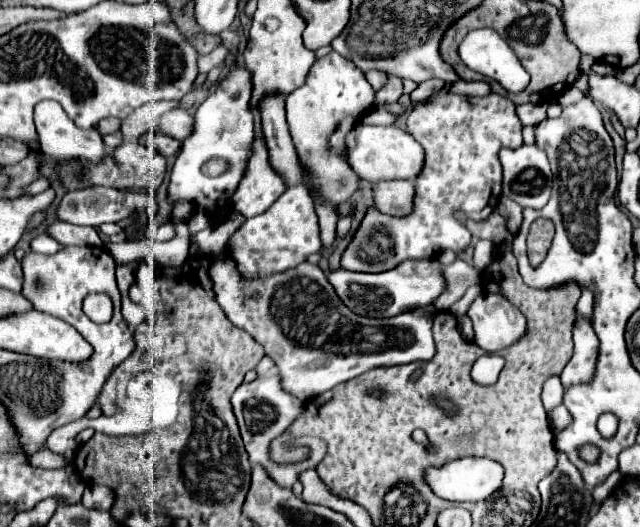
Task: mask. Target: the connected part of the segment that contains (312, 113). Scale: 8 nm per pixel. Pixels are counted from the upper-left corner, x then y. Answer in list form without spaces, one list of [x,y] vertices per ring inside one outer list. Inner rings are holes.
[[[337,52],[317,60],[305,78],[305,84],[287,96],[287,124],[293,136],[293,144],[301,160],[305,160],[309,170],[313,170],[311,178],[319,192],[323,192],[335,204],[345,202],[357,190],[359,178],[351,172],[343,154],[345,136],[355,126],[357,118],[367,112],[369,106],[373,106],[373,98],[375,92],[367,84],[363,72]],[[319,168],[325,168],[325,176],[321,178]]]

